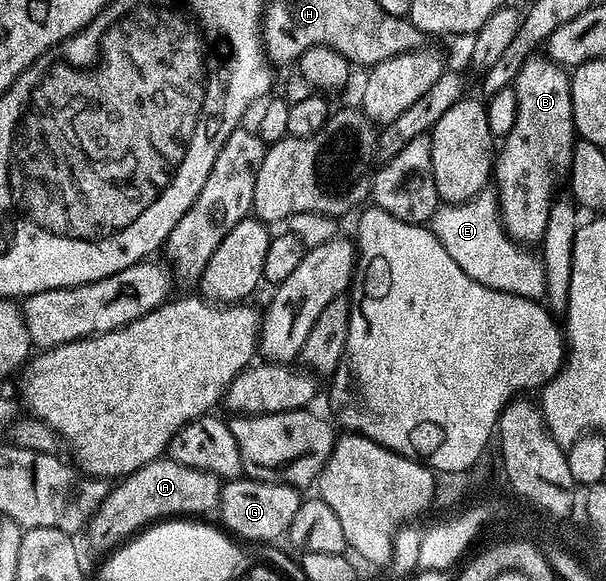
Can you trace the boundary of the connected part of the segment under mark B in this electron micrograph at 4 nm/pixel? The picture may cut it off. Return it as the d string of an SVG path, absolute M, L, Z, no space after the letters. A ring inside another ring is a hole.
M534 54L526 60L512 83L516 94L516 122L508 134L501 137L500 147L494 158L492 184L498 197L498 214L502 229L523 246L534 246L542 239L548 223L550 207L555 202L554 168L569 169L572 150L576 143L570 72L560 64L553 64L545 55Z

